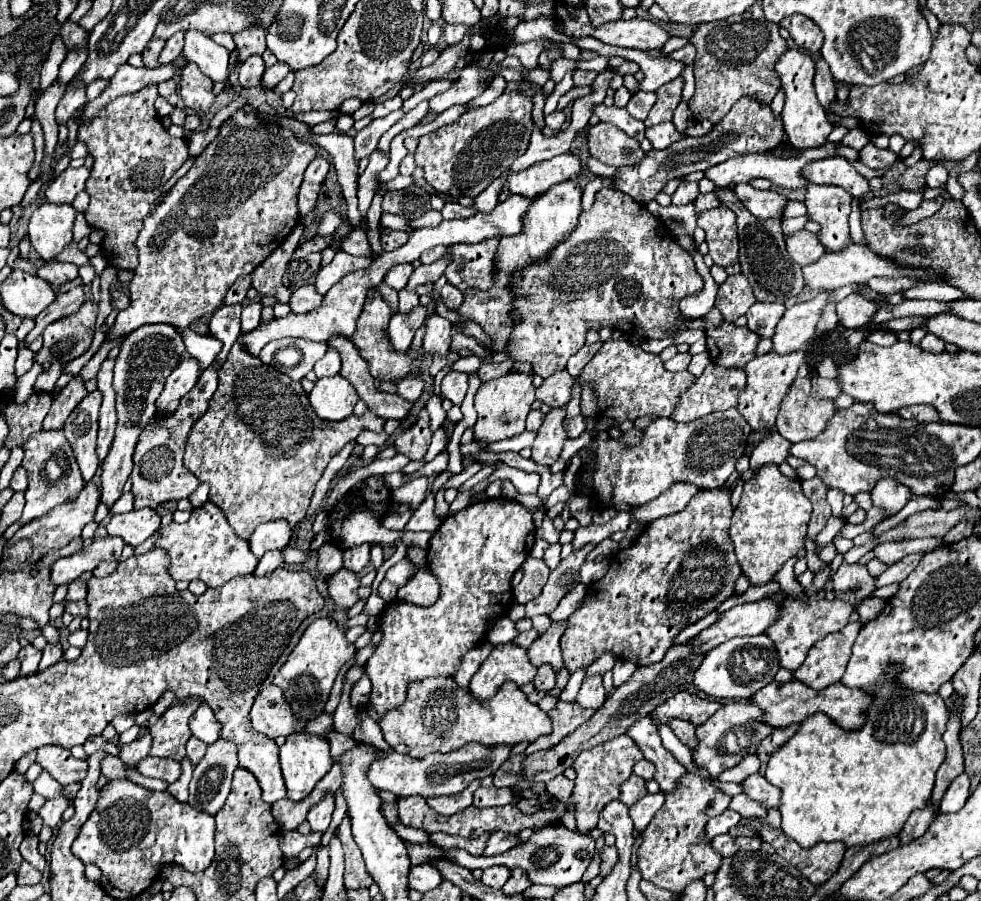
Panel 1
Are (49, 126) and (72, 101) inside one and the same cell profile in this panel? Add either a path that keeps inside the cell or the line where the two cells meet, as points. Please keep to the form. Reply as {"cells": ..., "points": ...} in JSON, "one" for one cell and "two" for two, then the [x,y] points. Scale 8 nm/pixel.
{"cells":"two","points":[[58,125],[56,121],[56,107],[59,105],[60,99],[63,99],[64,91],[67,91],[69,84]]}

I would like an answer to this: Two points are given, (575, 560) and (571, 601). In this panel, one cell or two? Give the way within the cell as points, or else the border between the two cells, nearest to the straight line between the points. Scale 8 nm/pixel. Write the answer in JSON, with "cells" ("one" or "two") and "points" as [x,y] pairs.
{"cells":"two","points":[[548,614],[556,609],[561,599],[567,593],[569,593],[580,581]]}

